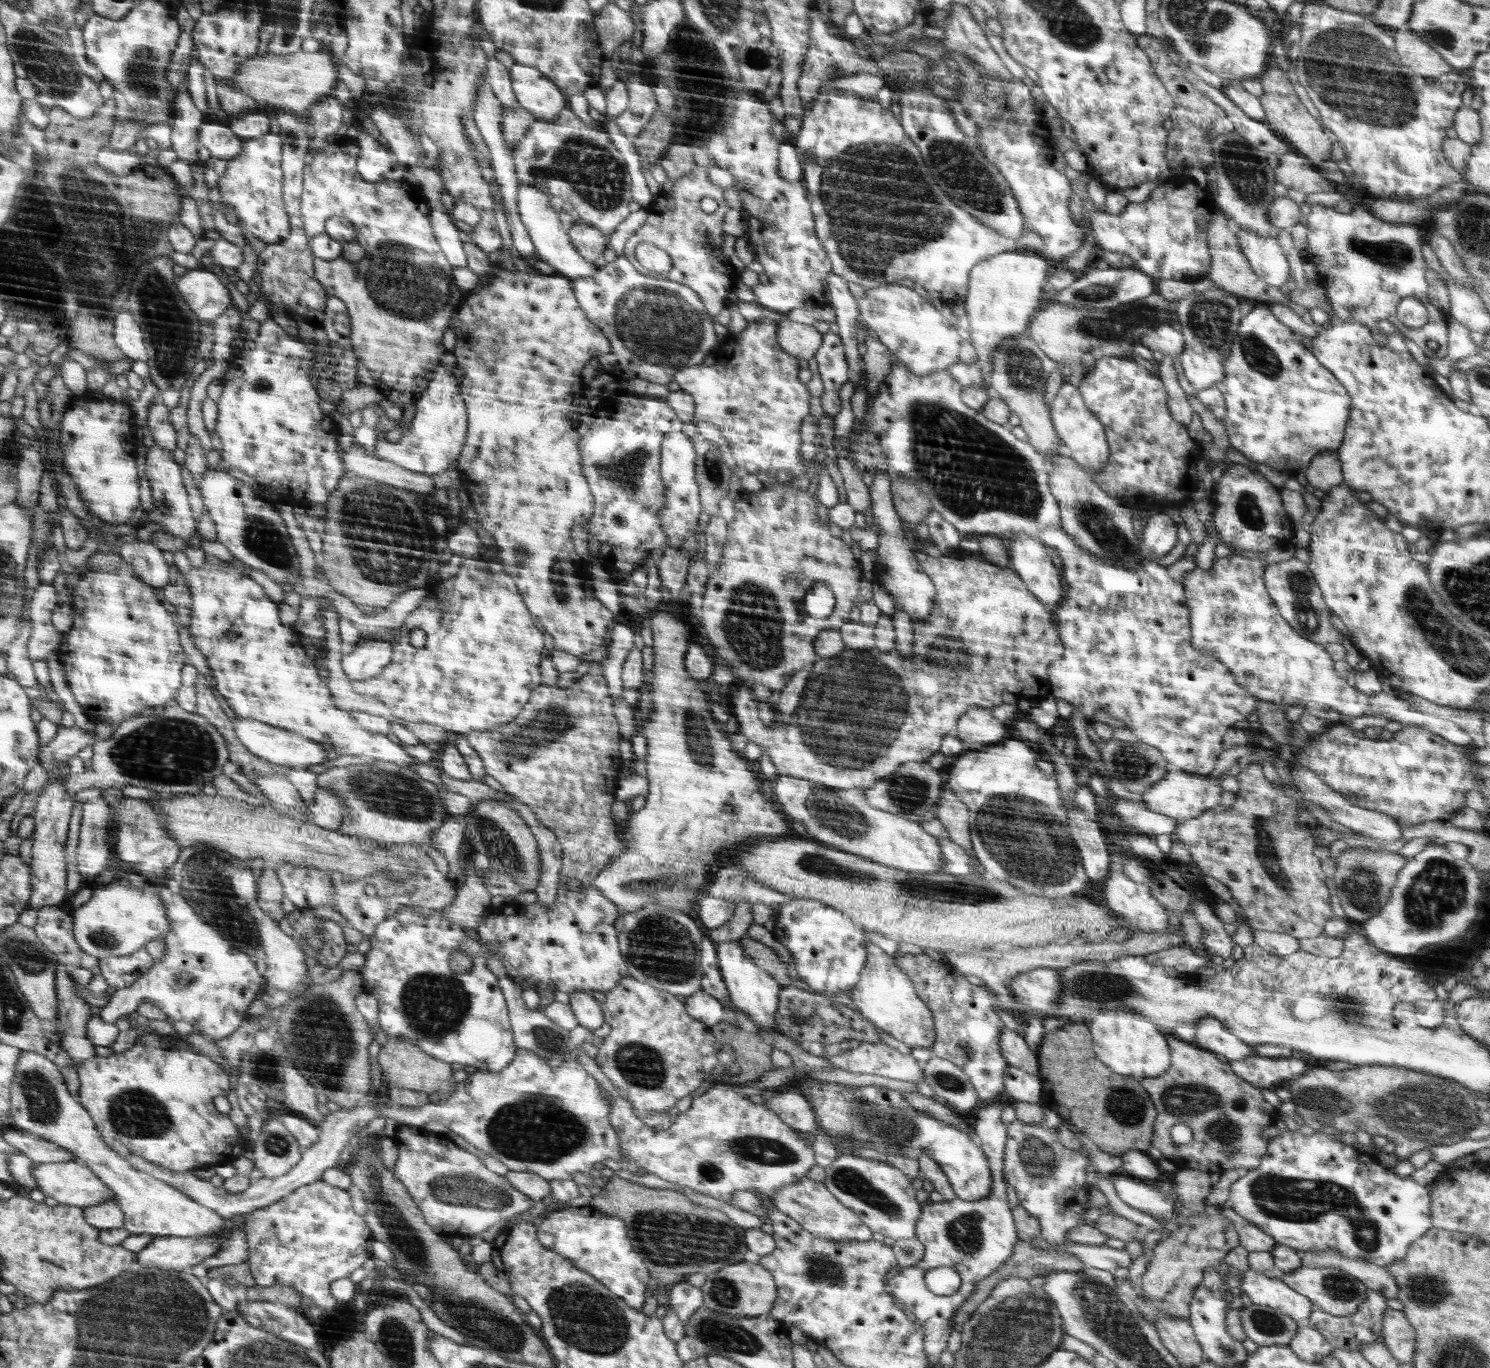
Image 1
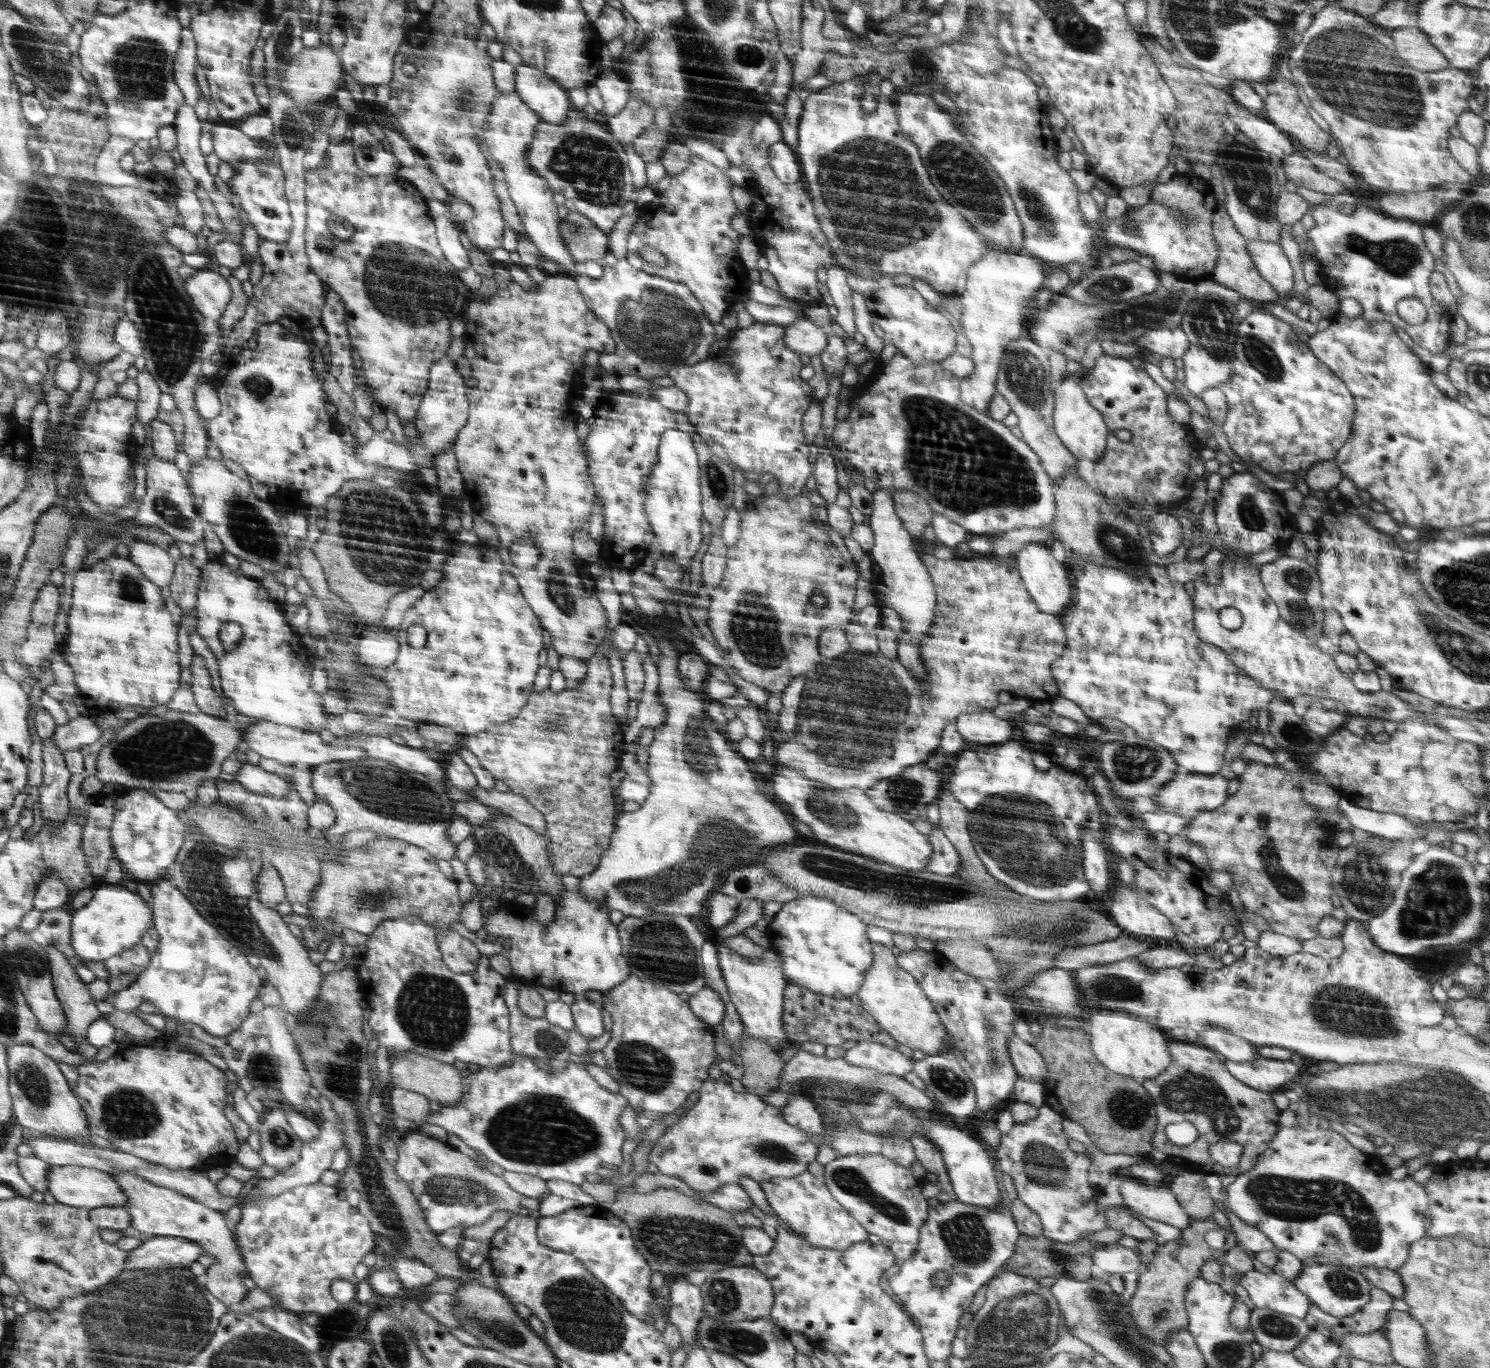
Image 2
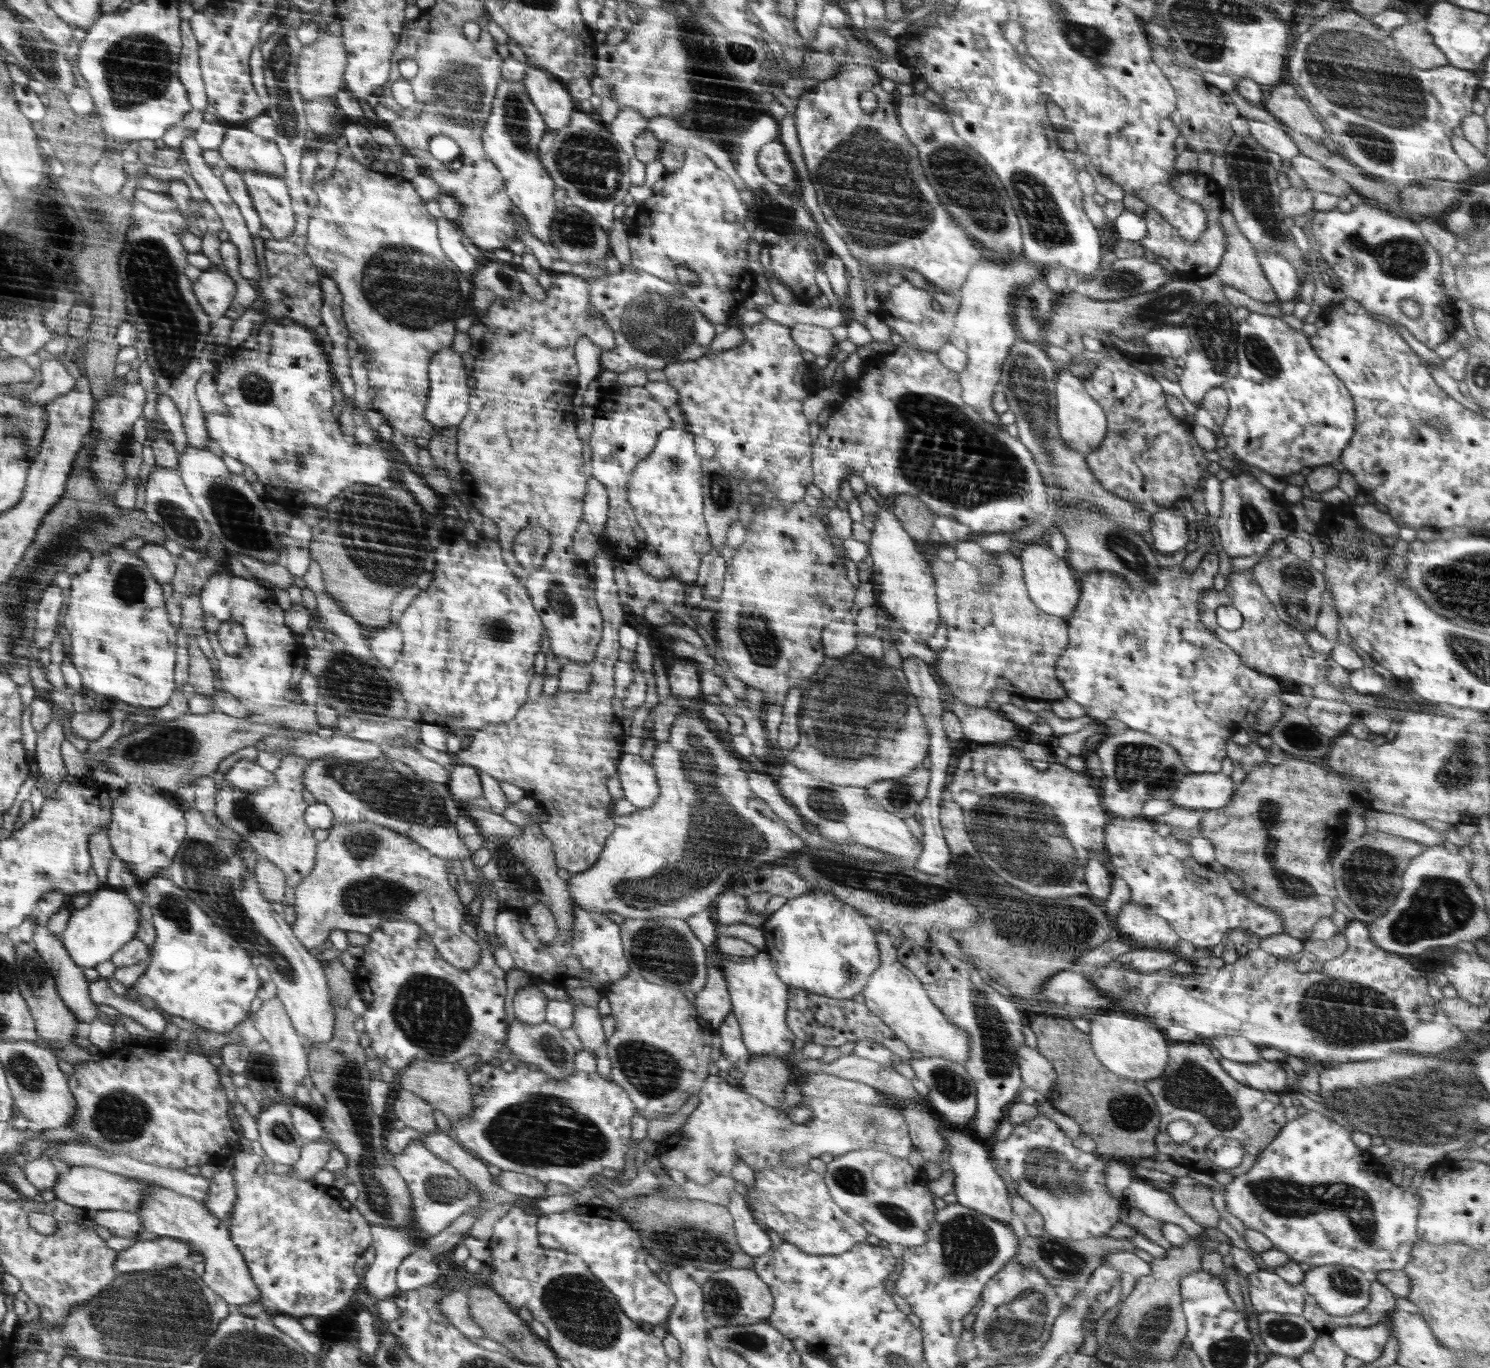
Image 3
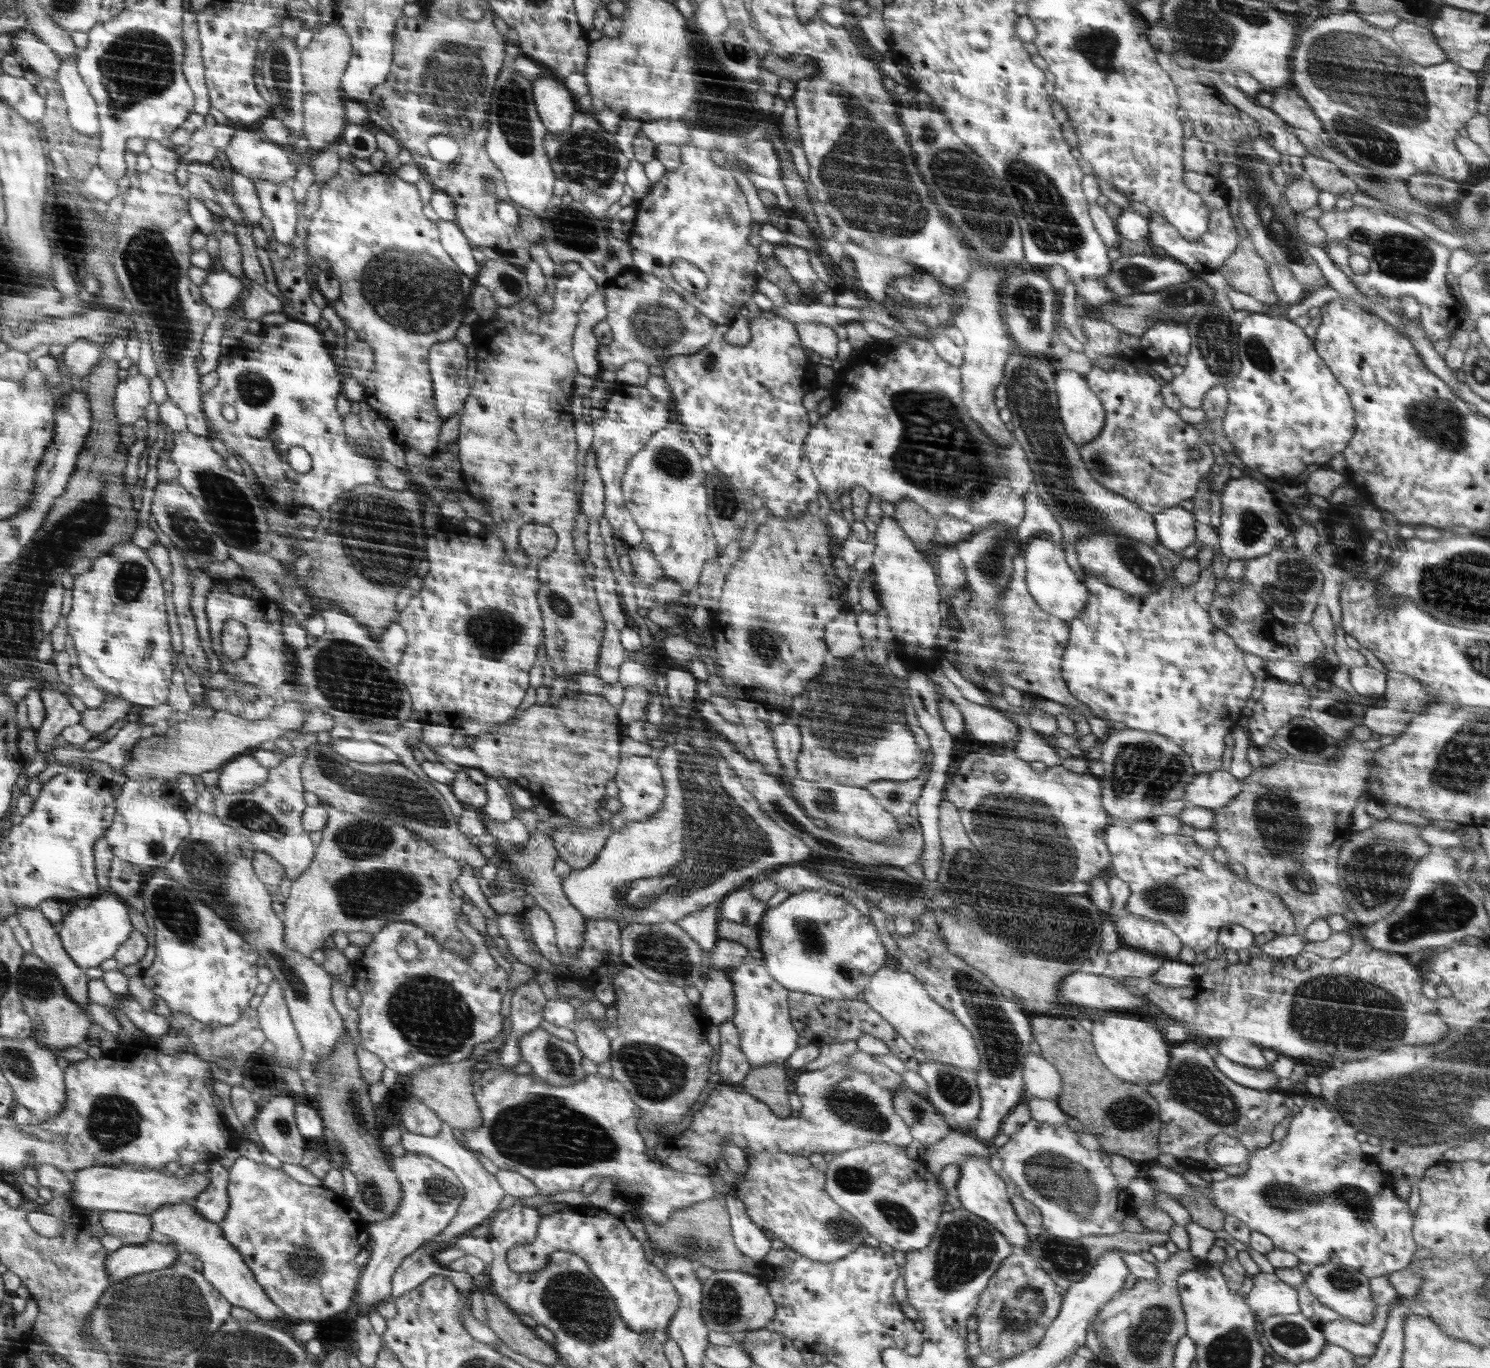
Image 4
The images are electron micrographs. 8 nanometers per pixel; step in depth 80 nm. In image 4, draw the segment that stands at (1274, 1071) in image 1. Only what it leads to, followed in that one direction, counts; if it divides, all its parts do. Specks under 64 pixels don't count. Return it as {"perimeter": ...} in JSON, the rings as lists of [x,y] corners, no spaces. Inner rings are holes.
{"perimeter":[[[1219,1053],[1215,1054],[1214,1060],[1215,1065],[1222,1074],[1242,1086],[1256,1090],[1278,1090],[1276,1084],[1278,1084],[1280,1077],[1274,1073],[1272,1068],[1255,1069],[1232,1062]]]}

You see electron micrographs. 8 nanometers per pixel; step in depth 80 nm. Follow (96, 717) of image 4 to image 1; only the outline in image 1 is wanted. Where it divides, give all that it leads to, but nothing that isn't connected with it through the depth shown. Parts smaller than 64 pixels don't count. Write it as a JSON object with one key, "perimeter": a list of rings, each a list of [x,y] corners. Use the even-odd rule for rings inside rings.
{"perimeter":[[[58,728],[56,737],[42,748],[42,766],[48,773],[54,769],[68,769],[68,761],[87,746],[99,741],[95,732],[73,728]]]}

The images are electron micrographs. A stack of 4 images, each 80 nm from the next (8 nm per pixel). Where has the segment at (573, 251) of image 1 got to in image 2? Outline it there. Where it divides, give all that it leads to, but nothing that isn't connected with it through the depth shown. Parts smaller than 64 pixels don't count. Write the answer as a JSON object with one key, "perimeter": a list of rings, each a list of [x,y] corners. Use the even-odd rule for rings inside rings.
{"perimeter":[[[512,90],[499,94],[499,97],[493,103],[487,120],[482,131],[482,137],[494,160],[498,162],[504,172],[510,198],[517,208],[522,224],[524,224],[527,237],[546,259],[558,263],[564,269],[565,274],[576,276],[577,268],[581,271],[582,265],[574,262],[574,258],[570,256],[570,252],[564,246],[565,242],[560,232],[562,220],[557,213],[557,204],[552,201],[554,192],[550,190],[548,183],[529,167],[529,162],[526,160],[529,142],[533,141],[537,128],[542,122],[541,115],[536,114],[529,106],[526,106],[518,93]]]}

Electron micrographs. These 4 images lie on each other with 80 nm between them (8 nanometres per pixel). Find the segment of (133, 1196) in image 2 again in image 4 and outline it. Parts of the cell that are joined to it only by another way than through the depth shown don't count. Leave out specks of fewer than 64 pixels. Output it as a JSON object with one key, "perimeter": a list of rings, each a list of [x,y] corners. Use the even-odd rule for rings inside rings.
{"perimeter":[[[185,1202],[166,1204],[152,1212],[148,1218],[152,1221],[153,1230],[170,1237],[181,1250],[186,1250],[204,1263],[202,1274],[206,1280],[233,1303],[233,1306],[251,1310],[257,1319],[272,1324],[284,1320],[285,1311],[266,1295],[265,1288],[258,1284],[254,1272],[245,1263],[240,1252],[229,1242],[225,1234],[222,1234],[221,1226],[202,1218],[200,1212],[194,1210],[193,1204]]]}

